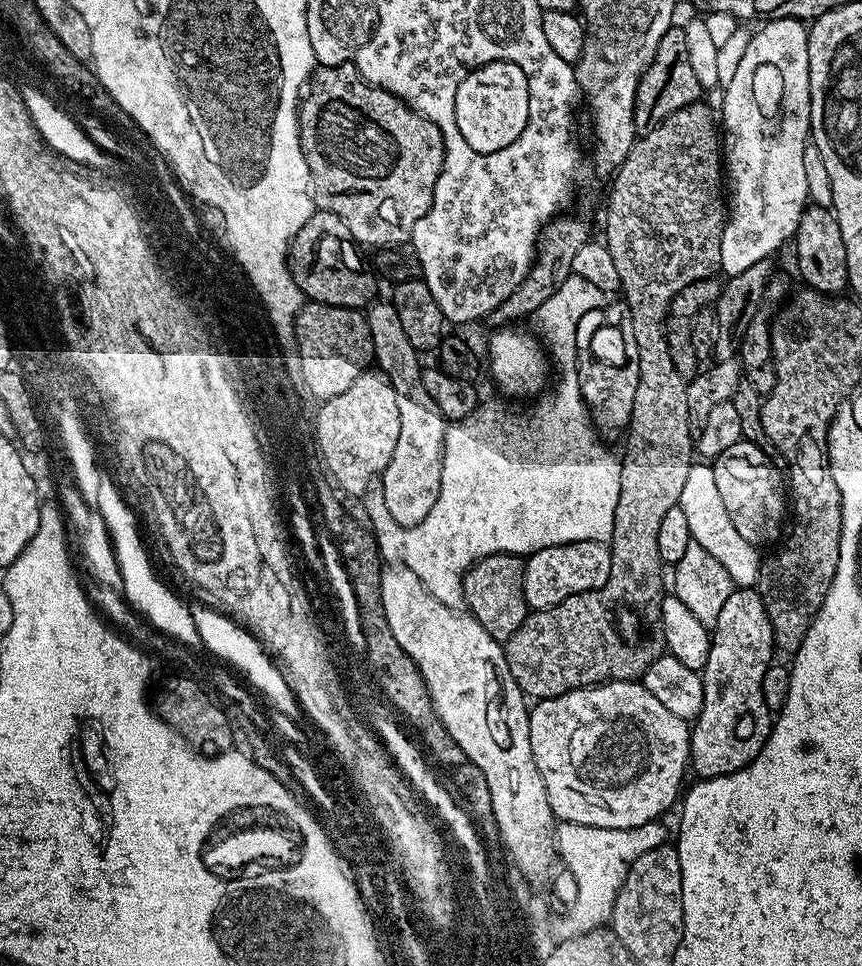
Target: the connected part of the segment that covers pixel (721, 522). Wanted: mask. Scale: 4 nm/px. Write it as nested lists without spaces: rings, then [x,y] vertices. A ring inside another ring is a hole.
[[[704,462],[693,463],[686,474],[682,494],[677,504],[689,523],[693,543],[702,546],[708,554],[714,555],[730,574],[733,585],[737,587],[755,587],[760,577],[760,562],[762,559],[759,549],[749,543],[742,534],[735,530],[734,522],[722,503],[722,498],[713,486],[713,470],[711,465]]]

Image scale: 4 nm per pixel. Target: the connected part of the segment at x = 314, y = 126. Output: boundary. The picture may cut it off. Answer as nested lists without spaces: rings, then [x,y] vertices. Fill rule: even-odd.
[[[350,63],[317,67],[299,110],[300,145],[312,175],[313,205],[319,211],[338,214],[353,241],[365,249],[407,245],[418,218],[425,216],[432,205],[434,186],[444,165],[442,130],[385,88],[369,84]]]

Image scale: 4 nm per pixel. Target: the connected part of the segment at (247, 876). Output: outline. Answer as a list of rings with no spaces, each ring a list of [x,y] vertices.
[[[244,810],[222,818],[212,829],[212,834],[202,844],[204,866],[212,872],[226,874],[230,886],[245,885],[252,879],[259,879],[270,871],[295,870],[303,863],[303,851],[308,847],[307,839],[300,836],[300,830],[290,834],[272,834],[270,824],[262,824],[262,832],[250,832],[250,816]]]

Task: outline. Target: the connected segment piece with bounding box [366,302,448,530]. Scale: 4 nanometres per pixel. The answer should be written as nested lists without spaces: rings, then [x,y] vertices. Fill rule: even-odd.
[[[376,302],[367,309],[366,315],[372,335],[372,355],[379,371],[390,378],[394,394],[398,394],[398,446],[378,481],[378,489],[384,495],[384,508],[393,525],[407,530],[416,527],[434,506],[442,486],[442,458],[448,424],[443,413],[423,386],[422,363],[416,348],[410,346],[410,338],[402,330],[398,310],[391,302]]]

